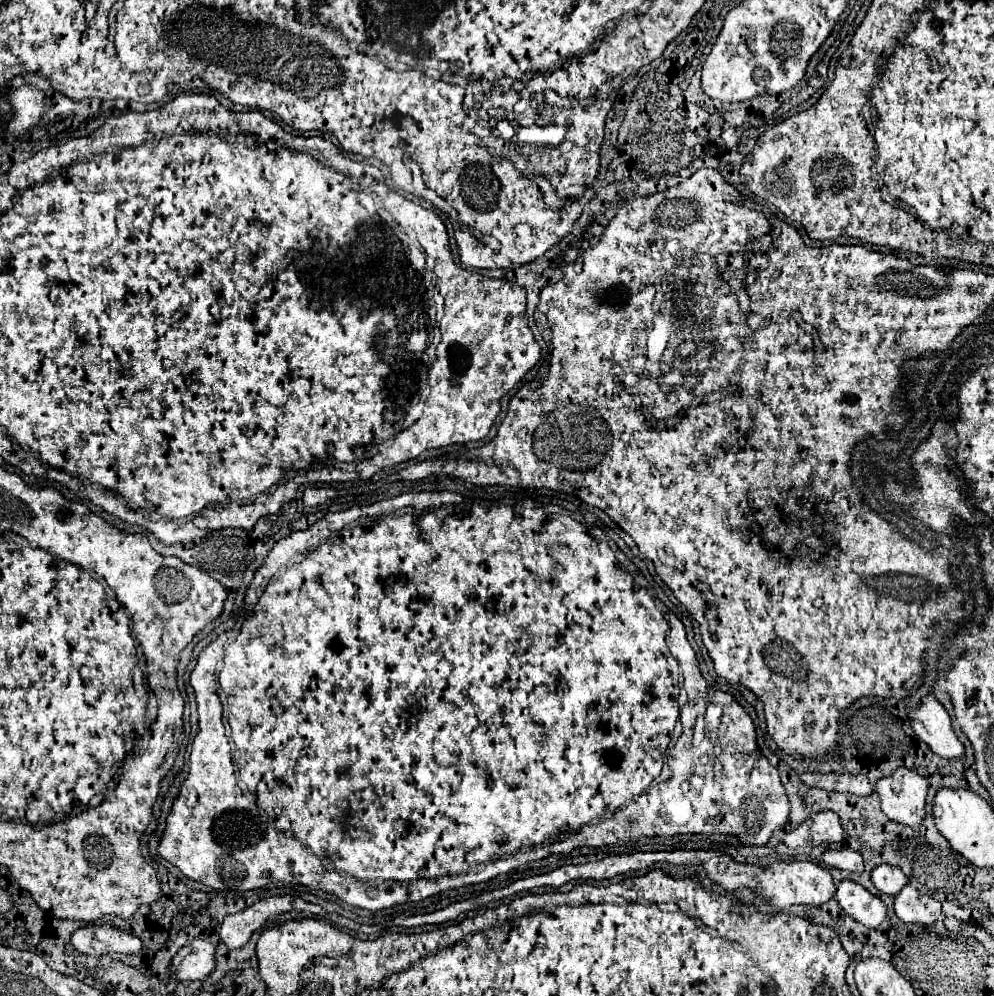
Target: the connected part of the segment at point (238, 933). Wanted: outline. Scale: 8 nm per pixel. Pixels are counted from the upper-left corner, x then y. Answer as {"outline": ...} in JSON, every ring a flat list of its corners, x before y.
{"outline":[[288,894,286,896,270,896,270,898,264,898,256,904,252,904,250,908,246,908,242,912,228,914,220,928,220,938,228,948,242,948,248,942,248,938,256,930,260,930,270,916,278,916,288,910,310,912,310,914,320,916,320,906,304,902,302,898,292,900,292,896,288,896]]}

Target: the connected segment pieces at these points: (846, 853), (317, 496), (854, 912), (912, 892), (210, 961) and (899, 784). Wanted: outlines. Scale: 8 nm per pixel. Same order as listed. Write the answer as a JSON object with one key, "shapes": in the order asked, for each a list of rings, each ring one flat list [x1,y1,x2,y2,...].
{"shapes":[[[842,848,842,850,826,850,826,852,822,854,822,862,824,862,826,866,832,866,832,868,850,870,850,872,854,872,854,874,860,874,860,872,864,870,860,852,848,850,848,848]],[[312,486,304,490,302,502,304,502,306,506,320,506,320,504,324,504,326,500,334,498,336,494,338,494,336,488]],[[848,878,840,880,834,898,846,914,850,914,866,928,878,928,886,916,886,904,878,896,868,892,864,886]],[[906,884,900,890,900,894,894,898,894,908,896,908,896,916,902,922,910,922,910,924,914,922,922,926,932,924,942,914,942,904,938,900,920,894,910,884]],[[194,938,190,944,178,950,178,954,168,964,174,980,204,980,214,970,214,944]],[[900,768,876,782,882,812,904,826,918,828,924,818,928,782,916,770]]]}

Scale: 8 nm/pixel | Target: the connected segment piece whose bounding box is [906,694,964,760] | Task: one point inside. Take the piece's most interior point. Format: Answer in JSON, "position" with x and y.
{"position":[929,720]}

